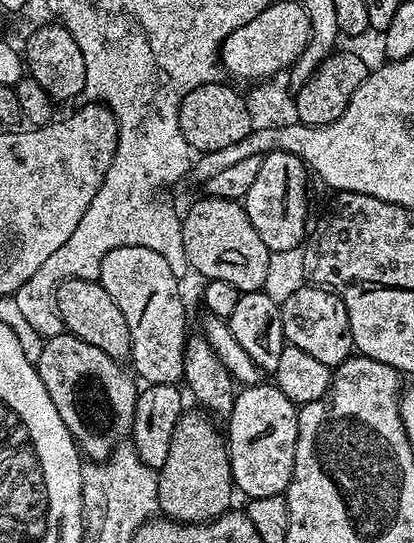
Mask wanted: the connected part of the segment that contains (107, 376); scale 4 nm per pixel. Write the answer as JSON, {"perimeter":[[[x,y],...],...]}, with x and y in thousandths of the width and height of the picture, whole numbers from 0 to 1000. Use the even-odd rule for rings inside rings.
{"perimeter":[[[162,608],[109,626],[116,628],[99,637],[97,657],[82,663],[101,711],[111,711],[121,740],[150,762],[150,777],[159,777],[159,792],[169,792],[184,823],[215,849],[249,851],[287,827],[280,823],[297,810],[302,816],[316,805],[329,775],[331,702],[292,665],[246,652],[237,637],[198,630],[198,622]]]}

